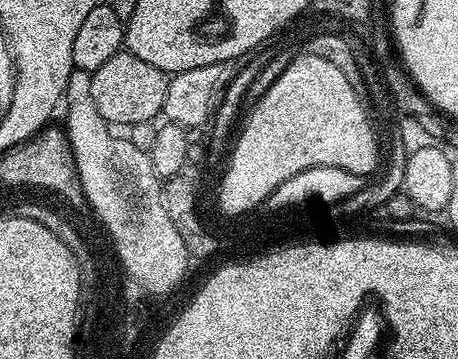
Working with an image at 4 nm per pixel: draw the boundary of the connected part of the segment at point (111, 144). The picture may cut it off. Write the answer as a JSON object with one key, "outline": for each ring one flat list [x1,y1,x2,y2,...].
{"outline":[[73,70,68,82,66,99,67,102,72,102,72,108,68,111,68,123,66,122,68,140,74,149,82,189,93,214,104,215,104,223,112,227,112,235,116,235,116,243,120,243,120,255,124,255,124,263,128,263,132,275,136,275,140,283,156,287,156,291,164,291,164,287,183,284,190,256,186,245,183,244,183,237,170,223,164,204,162,179,152,167,149,152,136,149,128,137,119,139,112,132,115,130,104,120,102,113,98,113,92,100,92,77,89,72]]}

